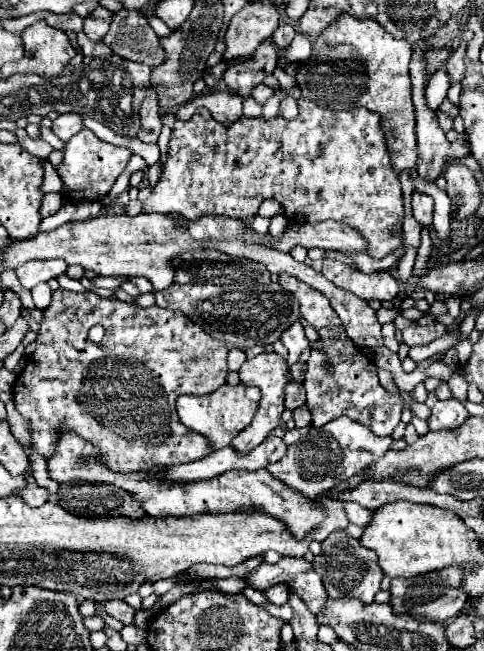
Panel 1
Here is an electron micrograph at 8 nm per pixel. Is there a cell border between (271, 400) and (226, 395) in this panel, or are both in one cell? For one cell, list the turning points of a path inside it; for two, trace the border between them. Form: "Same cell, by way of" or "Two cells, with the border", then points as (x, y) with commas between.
Two cells, with the border (230, 446), (236, 435), (239, 435), (252, 423), (261, 399), (260, 390), (257, 387), (240, 384)

